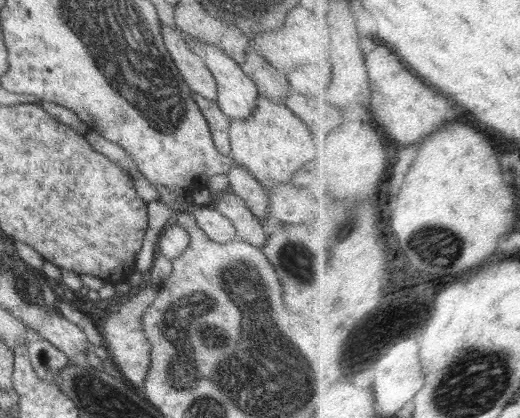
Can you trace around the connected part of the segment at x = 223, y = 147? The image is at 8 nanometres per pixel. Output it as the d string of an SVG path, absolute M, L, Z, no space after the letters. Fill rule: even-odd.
M192 93L192 98L208 122L216 149L223 155L230 154L229 130L231 120L228 115L220 110L216 101L208 100L198 93Z

